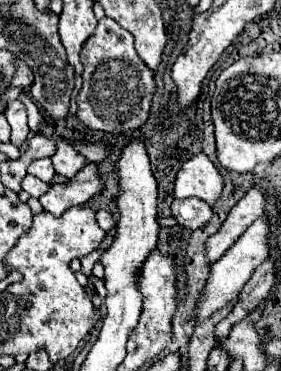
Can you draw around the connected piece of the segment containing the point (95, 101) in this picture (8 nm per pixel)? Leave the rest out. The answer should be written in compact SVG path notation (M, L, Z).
M103 18L95 34L83 46L83 88L77 98L77 118L91 130L109 134L125 134L147 124L151 100L155 94L153 72L139 58L133 46L131 32L121 28L115 20Z

